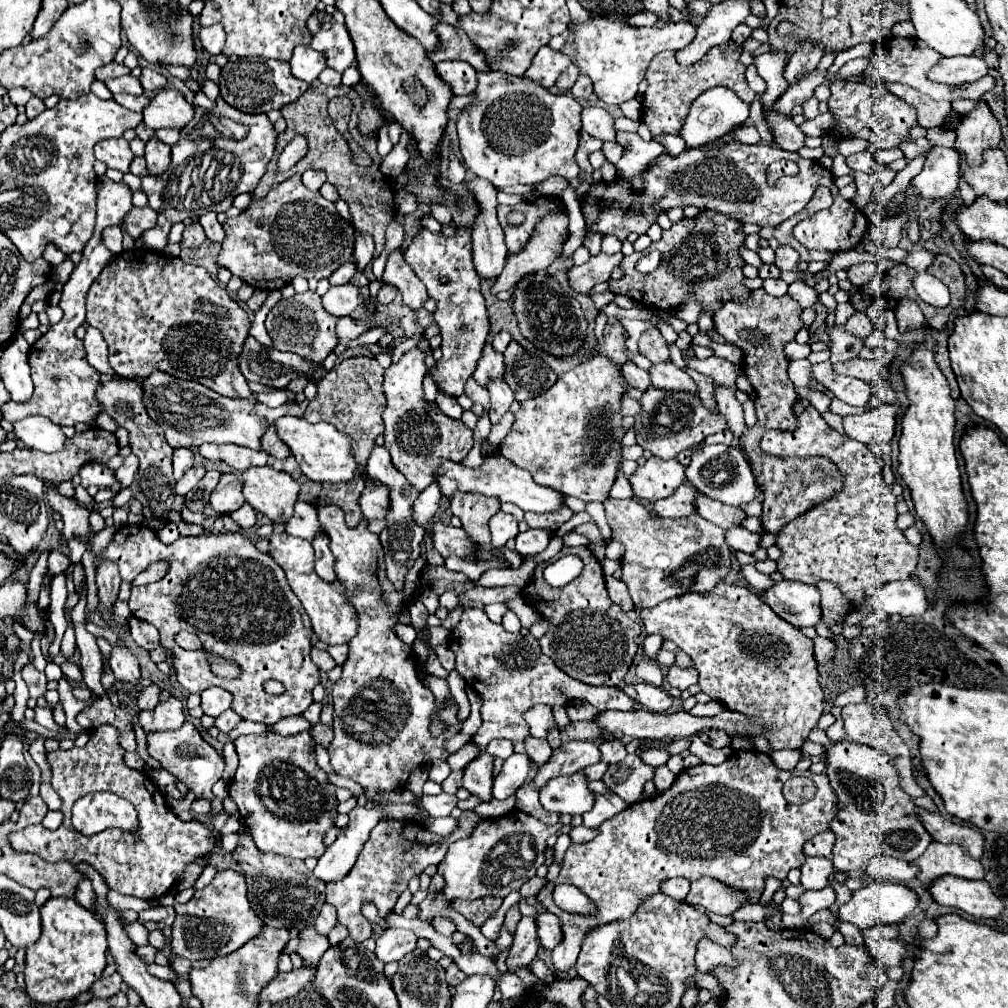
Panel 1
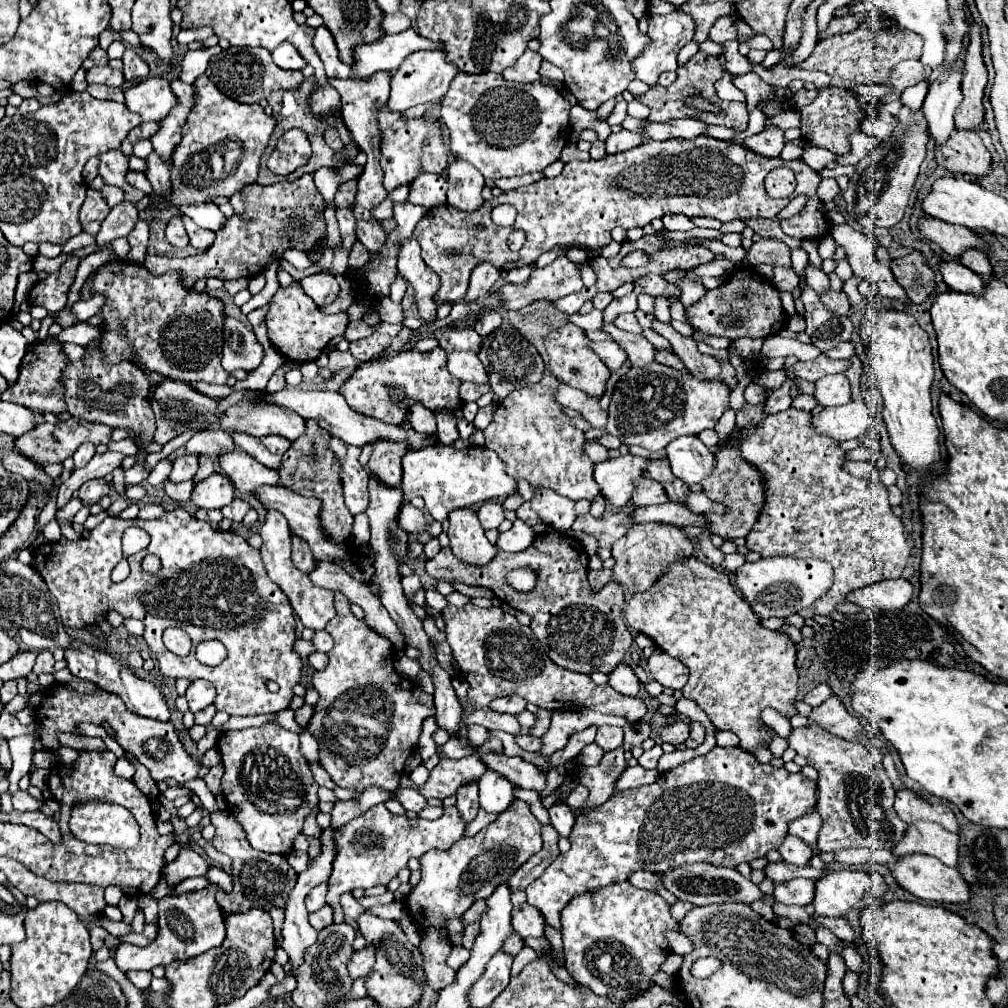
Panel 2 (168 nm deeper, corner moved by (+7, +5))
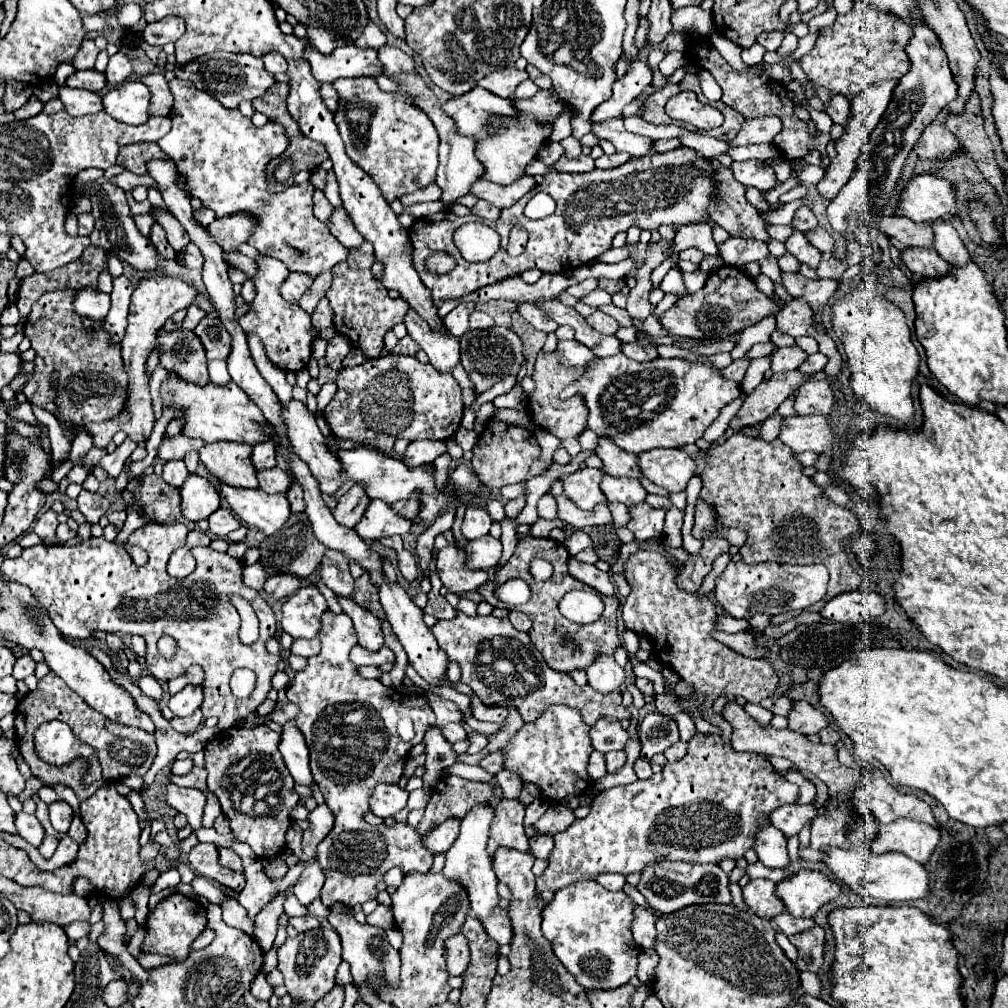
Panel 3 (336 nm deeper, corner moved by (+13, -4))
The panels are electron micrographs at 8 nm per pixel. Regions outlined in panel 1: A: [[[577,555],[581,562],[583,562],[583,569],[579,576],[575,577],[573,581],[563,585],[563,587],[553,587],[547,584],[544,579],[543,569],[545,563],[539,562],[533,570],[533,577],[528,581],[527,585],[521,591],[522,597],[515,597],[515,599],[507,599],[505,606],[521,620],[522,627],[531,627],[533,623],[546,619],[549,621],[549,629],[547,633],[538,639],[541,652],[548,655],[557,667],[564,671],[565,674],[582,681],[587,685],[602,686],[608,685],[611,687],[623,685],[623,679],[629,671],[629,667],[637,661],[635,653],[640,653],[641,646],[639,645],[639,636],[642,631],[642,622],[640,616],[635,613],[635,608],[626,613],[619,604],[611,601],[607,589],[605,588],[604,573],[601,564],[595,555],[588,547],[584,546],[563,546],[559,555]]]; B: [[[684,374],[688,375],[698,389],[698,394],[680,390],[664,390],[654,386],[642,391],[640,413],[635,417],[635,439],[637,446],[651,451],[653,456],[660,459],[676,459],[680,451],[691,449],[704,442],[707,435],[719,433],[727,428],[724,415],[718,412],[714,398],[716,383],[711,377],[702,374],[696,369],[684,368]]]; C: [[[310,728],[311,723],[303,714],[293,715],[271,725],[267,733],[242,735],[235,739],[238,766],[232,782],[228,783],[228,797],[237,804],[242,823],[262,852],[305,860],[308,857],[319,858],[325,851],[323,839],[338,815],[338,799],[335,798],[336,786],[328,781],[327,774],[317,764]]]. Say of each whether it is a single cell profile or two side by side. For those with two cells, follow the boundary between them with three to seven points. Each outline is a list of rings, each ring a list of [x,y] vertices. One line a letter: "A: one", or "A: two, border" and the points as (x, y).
A: two, border (522, 596), (531, 607), (542, 618)
B: two, border (698, 394), (697, 396), (707, 407), (716, 410)
C: two, border (269, 731), (271, 730), (281, 735), (294, 734), (305, 730), (309, 732)

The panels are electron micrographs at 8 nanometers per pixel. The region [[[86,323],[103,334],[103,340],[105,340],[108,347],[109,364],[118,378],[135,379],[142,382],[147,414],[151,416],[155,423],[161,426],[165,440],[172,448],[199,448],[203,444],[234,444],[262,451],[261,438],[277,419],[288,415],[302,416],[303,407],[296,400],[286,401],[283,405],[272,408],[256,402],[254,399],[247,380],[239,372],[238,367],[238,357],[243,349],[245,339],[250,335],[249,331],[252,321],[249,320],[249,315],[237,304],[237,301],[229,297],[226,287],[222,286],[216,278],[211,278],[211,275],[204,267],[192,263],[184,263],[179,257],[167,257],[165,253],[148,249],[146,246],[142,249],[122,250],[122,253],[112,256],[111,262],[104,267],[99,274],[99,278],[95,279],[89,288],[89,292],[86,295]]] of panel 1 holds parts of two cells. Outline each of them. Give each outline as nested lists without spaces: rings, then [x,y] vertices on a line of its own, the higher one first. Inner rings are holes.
[[[146,246],[142,249],[122,250],[122,253],[112,256],[111,262],[104,267],[99,274],[99,278],[95,279],[89,288],[89,292],[86,295],[86,323],[103,334],[103,340],[105,340],[108,347],[109,364],[118,378],[142,381],[143,378],[149,377],[154,372],[162,371],[163,374],[171,375],[172,378],[196,381],[200,385],[204,385],[204,387],[212,389],[212,391],[216,391],[219,395],[225,397],[243,398],[251,400],[251,403],[256,402],[252,391],[248,387],[247,380],[239,372],[238,367],[238,357],[243,349],[245,339],[250,335],[249,331],[252,321],[249,320],[249,315],[237,304],[237,301],[229,297],[226,287],[222,286],[216,278],[211,278],[211,275],[204,267],[192,263],[184,263],[179,257],[167,257],[165,253],[148,249]]]
[[[156,371],[149,377],[142,379],[144,389],[144,402],[147,414],[155,423],[159,424],[164,431],[165,440],[172,448],[178,447],[200,447],[203,444],[234,444],[249,447],[252,450],[262,451],[261,438],[268,428],[281,417],[294,415],[302,416],[303,407],[294,401],[286,401],[279,407],[269,407],[263,403],[253,402],[243,398],[232,398],[219,395],[216,391],[200,385],[196,381],[188,381],[172,378],[171,375]]]

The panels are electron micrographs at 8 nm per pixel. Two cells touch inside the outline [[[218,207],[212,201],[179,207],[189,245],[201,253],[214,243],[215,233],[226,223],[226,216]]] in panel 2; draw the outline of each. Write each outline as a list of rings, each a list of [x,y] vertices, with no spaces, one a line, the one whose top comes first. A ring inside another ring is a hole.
[[[214,202],[189,204],[189,206],[181,206],[179,210],[182,215],[188,216],[200,228],[205,228],[212,233],[219,232],[220,228],[226,223],[226,216],[222,214]]]
[[[182,215],[182,221],[189,236],[189,245],[199,252],[205,252],[214,243],[215,233],[205,228],[200,228],[190,217]]]

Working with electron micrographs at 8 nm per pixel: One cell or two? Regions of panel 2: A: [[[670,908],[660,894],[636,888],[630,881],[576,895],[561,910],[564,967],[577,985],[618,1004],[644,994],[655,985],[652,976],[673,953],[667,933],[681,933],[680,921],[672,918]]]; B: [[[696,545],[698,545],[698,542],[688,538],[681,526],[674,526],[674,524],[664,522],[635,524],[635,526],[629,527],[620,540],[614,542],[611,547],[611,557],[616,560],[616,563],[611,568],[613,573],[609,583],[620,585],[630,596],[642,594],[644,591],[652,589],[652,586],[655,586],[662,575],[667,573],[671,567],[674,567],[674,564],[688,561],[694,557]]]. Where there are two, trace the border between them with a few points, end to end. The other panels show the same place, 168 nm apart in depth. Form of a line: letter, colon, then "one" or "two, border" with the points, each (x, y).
A: one
B: one

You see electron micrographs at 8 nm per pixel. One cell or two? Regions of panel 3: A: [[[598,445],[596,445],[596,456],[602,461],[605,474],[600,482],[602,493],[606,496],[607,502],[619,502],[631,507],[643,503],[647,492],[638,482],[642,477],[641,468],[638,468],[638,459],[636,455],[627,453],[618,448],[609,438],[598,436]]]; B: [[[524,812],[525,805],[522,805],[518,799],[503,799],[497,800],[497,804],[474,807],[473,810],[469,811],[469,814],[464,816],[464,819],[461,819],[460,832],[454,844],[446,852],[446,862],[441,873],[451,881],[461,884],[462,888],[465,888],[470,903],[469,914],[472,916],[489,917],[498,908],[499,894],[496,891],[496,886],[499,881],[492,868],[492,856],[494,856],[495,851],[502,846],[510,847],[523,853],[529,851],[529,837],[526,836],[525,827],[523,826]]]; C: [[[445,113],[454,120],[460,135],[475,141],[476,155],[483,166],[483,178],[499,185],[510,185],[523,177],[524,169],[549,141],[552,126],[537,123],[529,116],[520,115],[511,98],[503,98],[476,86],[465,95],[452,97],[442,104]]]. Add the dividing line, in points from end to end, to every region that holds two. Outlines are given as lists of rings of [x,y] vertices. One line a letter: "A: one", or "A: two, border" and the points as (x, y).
A: two, border (605, 474), (633, 477), (637, 480)
B: two, border (495, 804), (493, 808), (494, 817), (490, 821), (486, 844), (487, 852), (491, 856)
C: one

